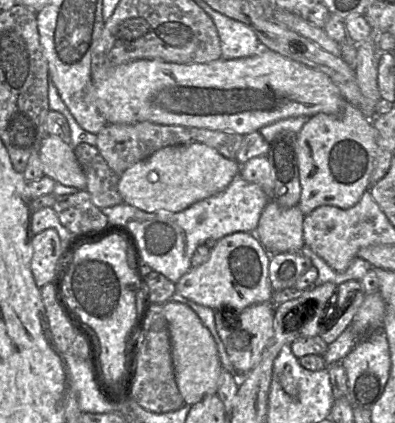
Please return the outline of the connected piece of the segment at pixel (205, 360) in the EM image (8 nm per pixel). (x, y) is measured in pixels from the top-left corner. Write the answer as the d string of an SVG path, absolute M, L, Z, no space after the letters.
M167 301L163 304L163 313L168 324L175 379L185 404L193 405L206 395L216 394L223 367L211 332L185 304Z

